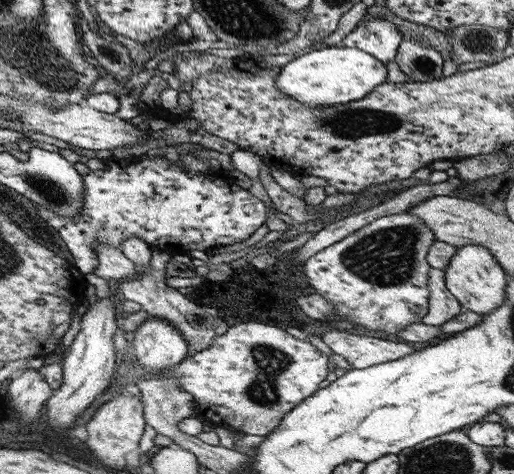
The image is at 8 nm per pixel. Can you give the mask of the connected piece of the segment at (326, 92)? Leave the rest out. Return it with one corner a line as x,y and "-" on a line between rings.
323,44
319,50
299,55
281,66
275,76
275,89
285,97
313,109
358,100
386,79
386,65
375,57
356,48

